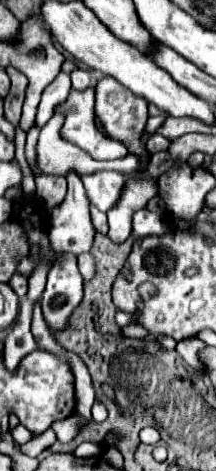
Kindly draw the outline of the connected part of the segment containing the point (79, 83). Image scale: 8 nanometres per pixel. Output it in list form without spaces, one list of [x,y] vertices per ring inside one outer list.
[[[76,69],[70,77],[72,77],[72,89],[76,89],[76,91],[86,91],[90,87],[96,87],[96,83],[98,83],[98,79],[92,77],[88,69]]]

